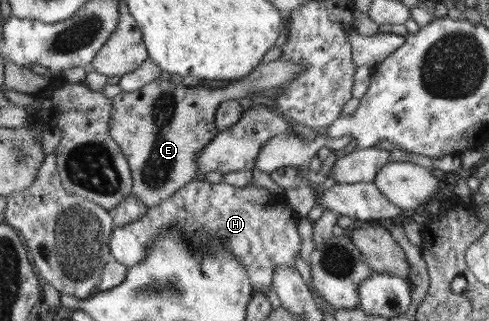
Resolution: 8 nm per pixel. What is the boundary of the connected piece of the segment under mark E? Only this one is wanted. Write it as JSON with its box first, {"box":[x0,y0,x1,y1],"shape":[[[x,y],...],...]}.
{"box":[109,59,301,208],"shape":[[[278,59],[269,63],[261,63],[249,75],[233,80],[226,87],[217,89],[200,85],[175,84],[171,80],[163,80],[159,77],[141,89],[131,92],[122,90],[112,99],[113,109],[109,119],[109,131],[110,136],[119,144],[120,150],[127,158],[132,173],[132,194],[141,203],[145,203],[148,208],[169,199],[173,193],[179,191],[180,187],[187,185],[197,177],[199,166],[195,161],[197,161],[199,153],[211,143],[213,137],[219,132],[215,125],[215,111],[219,109],[220,103],[251,97],[255,93],[259,94],[259,91],[265,91],[265,89],[278,89],[297,78],[299,72],[301,72],[299,65]]]}

